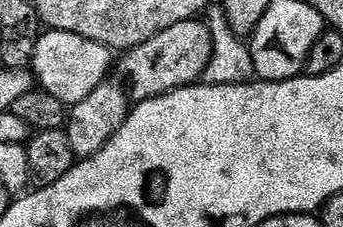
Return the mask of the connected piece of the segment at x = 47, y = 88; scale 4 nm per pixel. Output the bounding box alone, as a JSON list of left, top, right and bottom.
[31,29,114,107]

